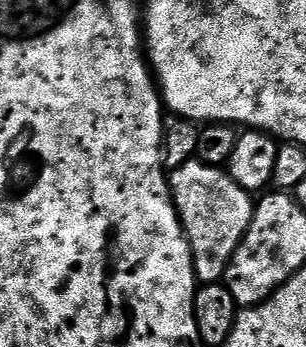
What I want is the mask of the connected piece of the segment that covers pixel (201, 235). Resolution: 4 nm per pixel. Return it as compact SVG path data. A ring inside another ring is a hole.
M198 158L169 172L171 197L193 254L195 279L200 285L220 283L245 234L253 222L256 201L223 168L214 168Z

